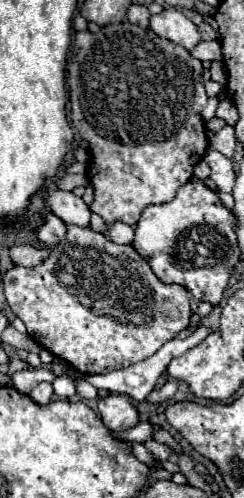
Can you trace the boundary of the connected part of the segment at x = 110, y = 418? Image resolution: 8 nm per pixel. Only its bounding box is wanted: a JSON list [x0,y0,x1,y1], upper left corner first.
[99,393,139,431]

